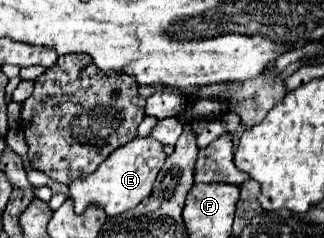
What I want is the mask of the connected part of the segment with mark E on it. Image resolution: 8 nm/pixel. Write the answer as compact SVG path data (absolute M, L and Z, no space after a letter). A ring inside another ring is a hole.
M136 137L136 141L128 141L124 149L116 149L96 173L90 173L88 177L82 177L80 181L74 181L70 185L70 197L74 201L74 211L80 215L86 207L96 205L106 211L108 217L116 217L128 209L134 209L144 197L150 195L152 183L160 171L160 167L166 161L166 153L162 151L162 143L158 143L152 137Z

